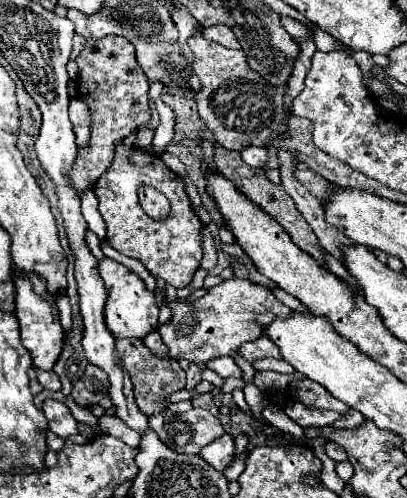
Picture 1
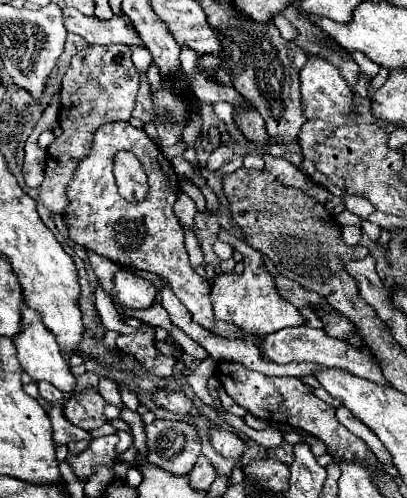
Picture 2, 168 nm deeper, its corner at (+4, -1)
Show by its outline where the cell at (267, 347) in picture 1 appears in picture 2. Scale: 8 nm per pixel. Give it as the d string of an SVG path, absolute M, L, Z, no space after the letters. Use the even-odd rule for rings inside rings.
M294 326L294 328L284 328L278 330L274 334L264 336L264 346L262 346L262 354L266 358L270 358L272 362L278 364L288 364L288 362L316 362L322 364L326 368L340 368L346 370L354 376L366 378L374 384L382 384L382 386L390 386L390 382L384 378L380 366L374 362L374 356L368 348L356 348L340 338L332 338L328 336L324 330L316 330L310 326Z

